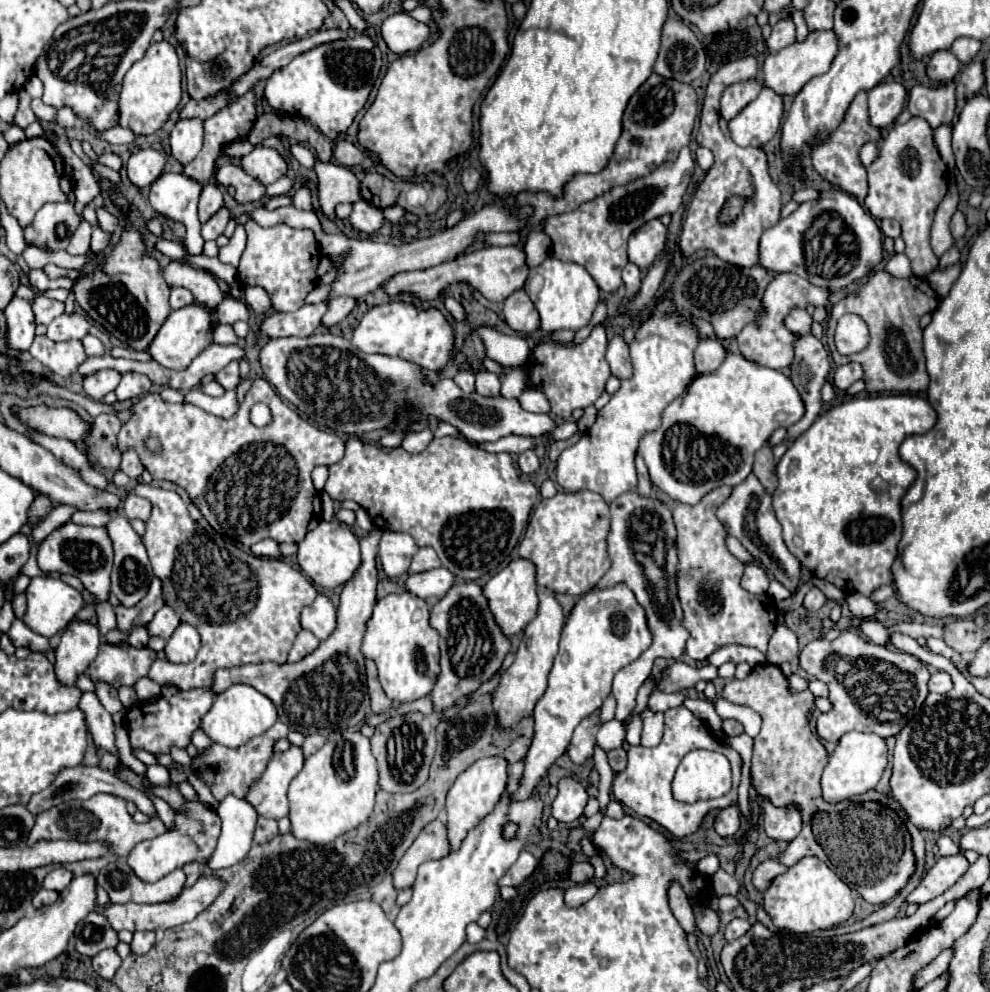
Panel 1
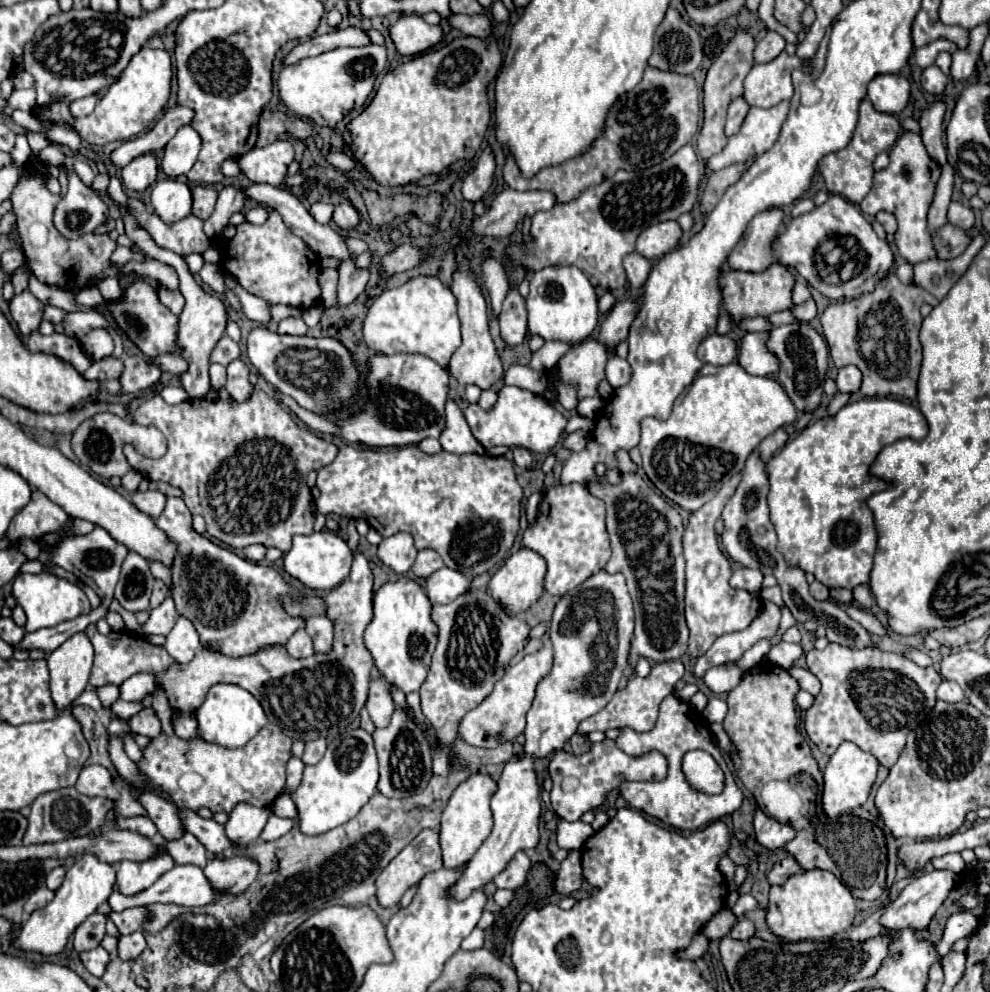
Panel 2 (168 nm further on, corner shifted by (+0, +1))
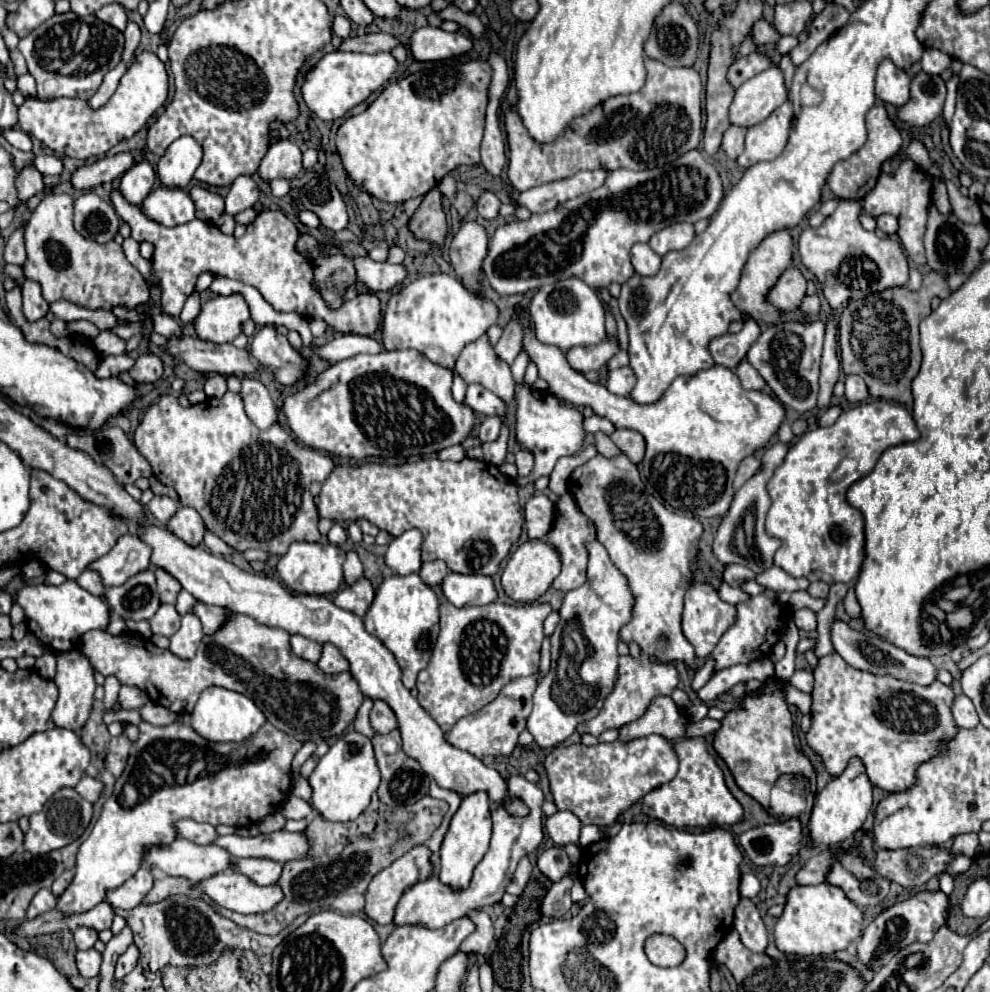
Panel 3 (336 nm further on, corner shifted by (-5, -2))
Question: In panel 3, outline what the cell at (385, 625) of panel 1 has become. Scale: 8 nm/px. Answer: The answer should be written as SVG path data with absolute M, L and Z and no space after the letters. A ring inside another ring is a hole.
M419 574L389 576L375 594L375 600L365 616L365 628L369 634L375 634L387 650L393 652L403 672L403 684L413 690L417 674L429 664L439 634L439 598L419 578Z

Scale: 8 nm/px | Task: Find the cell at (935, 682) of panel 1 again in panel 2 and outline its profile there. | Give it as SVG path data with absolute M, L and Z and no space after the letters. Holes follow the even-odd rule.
M944 679L942 685L938 687L938 699L948 701L948 703L956 703L956 701L962 701L964 699L964 693L962 693L960 685L956 685L954 681Z

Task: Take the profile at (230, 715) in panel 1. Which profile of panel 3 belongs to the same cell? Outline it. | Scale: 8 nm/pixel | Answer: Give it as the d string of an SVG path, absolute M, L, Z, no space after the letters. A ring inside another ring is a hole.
M217 686L203 690L195 710L191 712L191 728L209 742L243 742L245 738L255 736L265 722L265 714L253 704L251 698Z

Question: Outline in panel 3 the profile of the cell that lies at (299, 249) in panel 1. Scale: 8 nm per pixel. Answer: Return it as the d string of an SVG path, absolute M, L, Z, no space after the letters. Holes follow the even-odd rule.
M111 192L111 202L117 210L117 214L131 226L131 238L135 238L137 242L151 242L153 244L153 258L151 258L151 264L155 268L155 274L159 278L159 290L161 290L161 308L163 312L167 312L169 316L179 316L181 310L183 310L183 304L187 300L187 296L193 292L195 288L195 282L197 282L197 276L203 272L203 270L211 270L219 276L225 276L225 278L231 278L231 280L239 280L243 284L249 284L249 286L255 286L261 296L277 310L277 312L297 312L305 318L323 318L329 326L333 326L335 330L339 332L353 332L353 334L365 334L365 336L371 336L377 328L379 328L379 322L381 322L381 304L379 304L379 298L371 292L367 294L359 294L357 298L353 298L349 302L349 306L341 306L339 310L337 308L329 308L327 302L323 300L321 292L315 288L313 284L313 264L309 258L305 258L299 250L297 250L297 240L299 240L299 230L297 226L281 212L281 210L263 210L259 212L257 220L253 224L247 226L247 232L237 238L237 236L227 236L223 234L217 226L211 226L209 222L203 222L203 220L191 220L189 224L181 224L181 226L175 226L175 228L165 228L163 224L157 224L155 220L151 220L143 208L139 204L129 204L121 192Z

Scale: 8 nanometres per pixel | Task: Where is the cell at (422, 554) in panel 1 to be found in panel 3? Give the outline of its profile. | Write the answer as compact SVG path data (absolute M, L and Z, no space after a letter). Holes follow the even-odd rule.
M431 560L431 562L423 562L419 576L421 576L421 580L425 580L425 584L435 586L435 584L441 584L441 580L445 578L447 572L449 572L449 568L443 560Z

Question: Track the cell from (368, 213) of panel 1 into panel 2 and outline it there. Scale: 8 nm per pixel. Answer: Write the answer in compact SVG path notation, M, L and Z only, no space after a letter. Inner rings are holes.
M344 201L344 203L338 203L338 205L334 207L332 221L334 221L334 225L336 225L340 231L348 231L350 227L356 227L356 225L358 225L360 217L358 217L358 211L356 211L348 201Z

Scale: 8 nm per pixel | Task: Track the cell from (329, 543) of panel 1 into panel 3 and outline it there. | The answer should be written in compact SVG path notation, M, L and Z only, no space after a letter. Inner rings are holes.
M293 542L285 556L277 564L279 578L283 586L299 594L331 594L343 584L343 562L345 552L333 544L321 542Z

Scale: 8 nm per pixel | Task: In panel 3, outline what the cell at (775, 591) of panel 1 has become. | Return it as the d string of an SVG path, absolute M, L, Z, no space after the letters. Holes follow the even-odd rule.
M769 568L769 572L763 572L757 576L757 582L769 590L807 590L809 588L809 580L805 578L793 578L789 574L785 574L781 568Z

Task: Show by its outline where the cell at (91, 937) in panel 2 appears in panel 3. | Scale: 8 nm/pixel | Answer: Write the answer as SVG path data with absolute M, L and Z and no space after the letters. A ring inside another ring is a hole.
M79 926L73 934L75 934L75 944L77 944L79 950L89 950L89 948L93 948L93 944L99 940L97 930L85 928L85 926Z

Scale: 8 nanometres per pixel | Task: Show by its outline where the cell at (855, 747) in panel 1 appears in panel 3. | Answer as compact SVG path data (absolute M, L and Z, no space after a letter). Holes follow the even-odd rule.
M855 756L849 760L843 774L831 778L831 782L819 792L809 820L809 830L811 830L809 848L833 846L853 838L853 834L863 826L871 806L873 806L873 786L869 782L863 762Z

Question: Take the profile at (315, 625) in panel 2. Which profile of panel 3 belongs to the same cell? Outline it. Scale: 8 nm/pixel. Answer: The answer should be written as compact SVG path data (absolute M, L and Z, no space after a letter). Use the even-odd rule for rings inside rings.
M331 642L323 644L323 654L321 654L317 666L323 672L345 672L345 670L349 670L349 662L341 654L341 650L337 646L333 646Z

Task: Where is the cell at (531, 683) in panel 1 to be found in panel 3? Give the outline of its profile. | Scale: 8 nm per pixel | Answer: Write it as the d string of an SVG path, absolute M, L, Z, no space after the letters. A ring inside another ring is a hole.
M539 672L509 682L491 704L487 704L485 708L481 708L475 714L461 718L453 726L453 730L445 734L447 742L469 752L469 754L473 754L473 756L477 756L477 758L509 756L513 752L513 748L517 746L517 736L525 730L527 718L531 714L533 692L537 688L537 680L539 680Z

